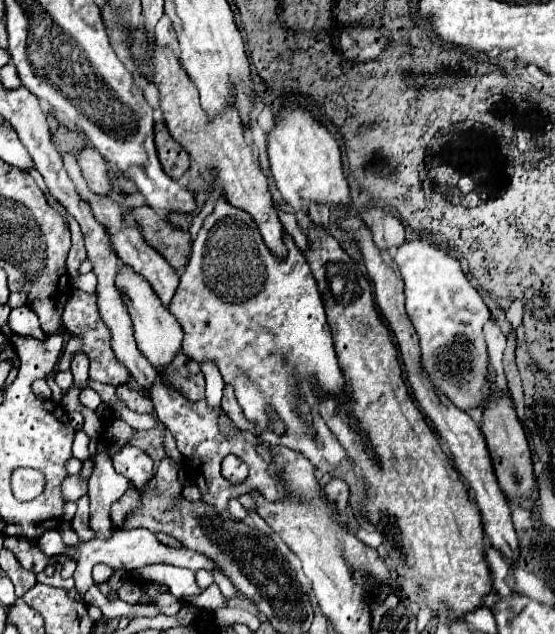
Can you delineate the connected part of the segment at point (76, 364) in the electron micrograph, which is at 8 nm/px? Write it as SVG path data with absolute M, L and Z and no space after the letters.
M76 354L74 360L72 360L72 374L74 374L74 382L78 384L80 390L86 388L86 382L88 382L88 358L86 354Z

